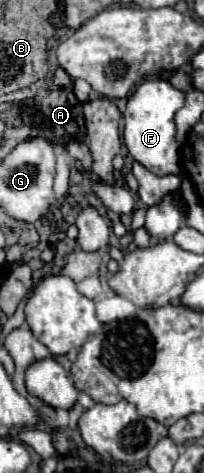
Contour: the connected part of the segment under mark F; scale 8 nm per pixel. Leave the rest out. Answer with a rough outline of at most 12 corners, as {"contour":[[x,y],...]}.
{"contour":[[148,79],[128,97],[124,143],[156,175],[180,173],[186,95]]}

